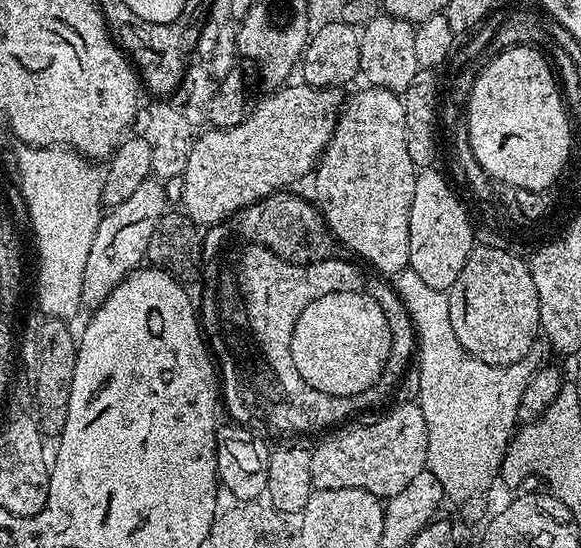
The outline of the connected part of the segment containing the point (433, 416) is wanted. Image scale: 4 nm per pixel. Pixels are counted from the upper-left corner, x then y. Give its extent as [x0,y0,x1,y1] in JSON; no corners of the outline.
[395,268,550,522]

